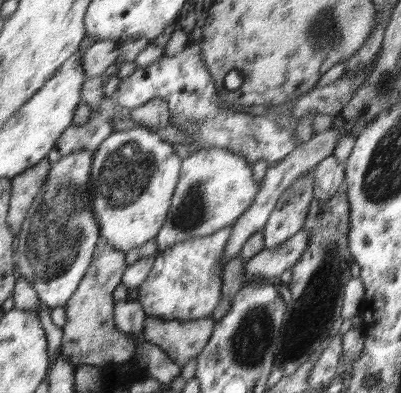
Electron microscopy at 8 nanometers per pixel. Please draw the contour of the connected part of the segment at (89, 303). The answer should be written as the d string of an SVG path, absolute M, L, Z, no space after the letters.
M100 236L84 277L64 305L66 324L63 328L61 353L74 367L83 365L106 367L110 363L122 364L134 359L137 343L128 339L126 334L116 328L113 318L113 313L116 311L113 292L121 284L127 267L125 253L106 244L104 237Z

